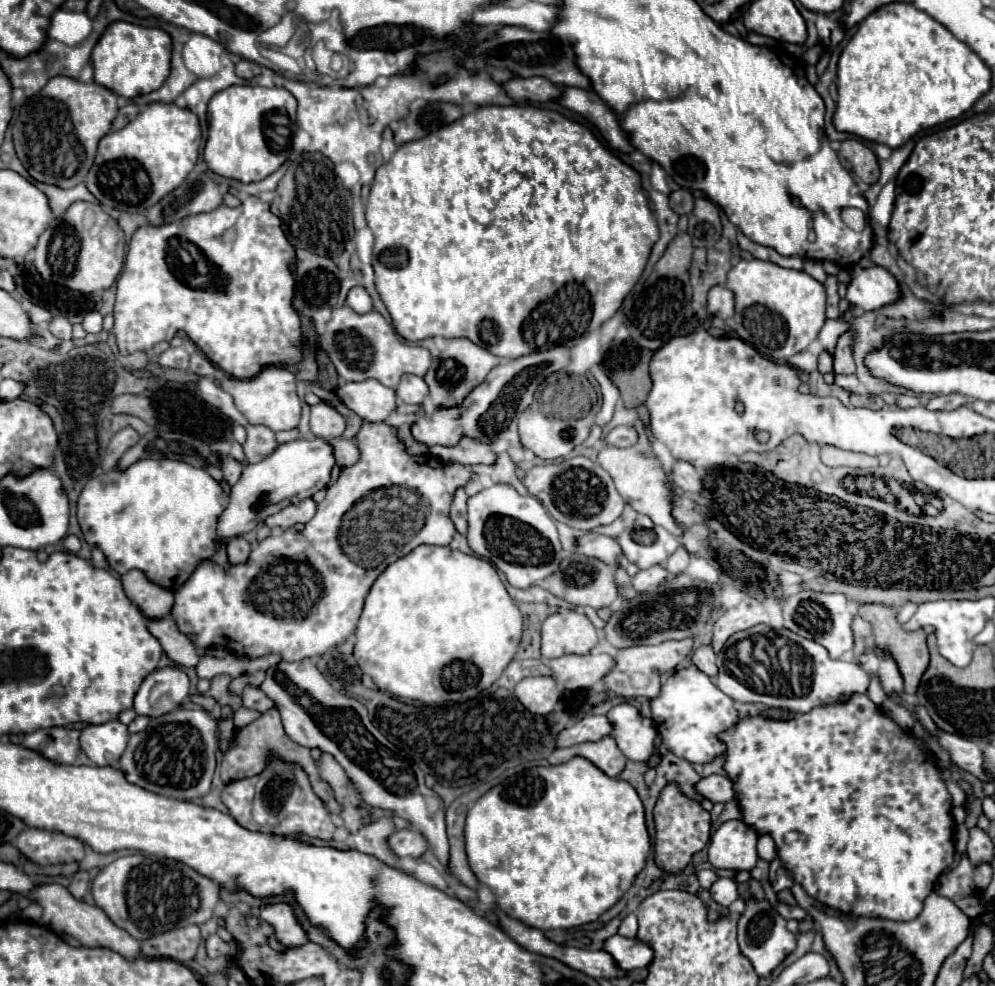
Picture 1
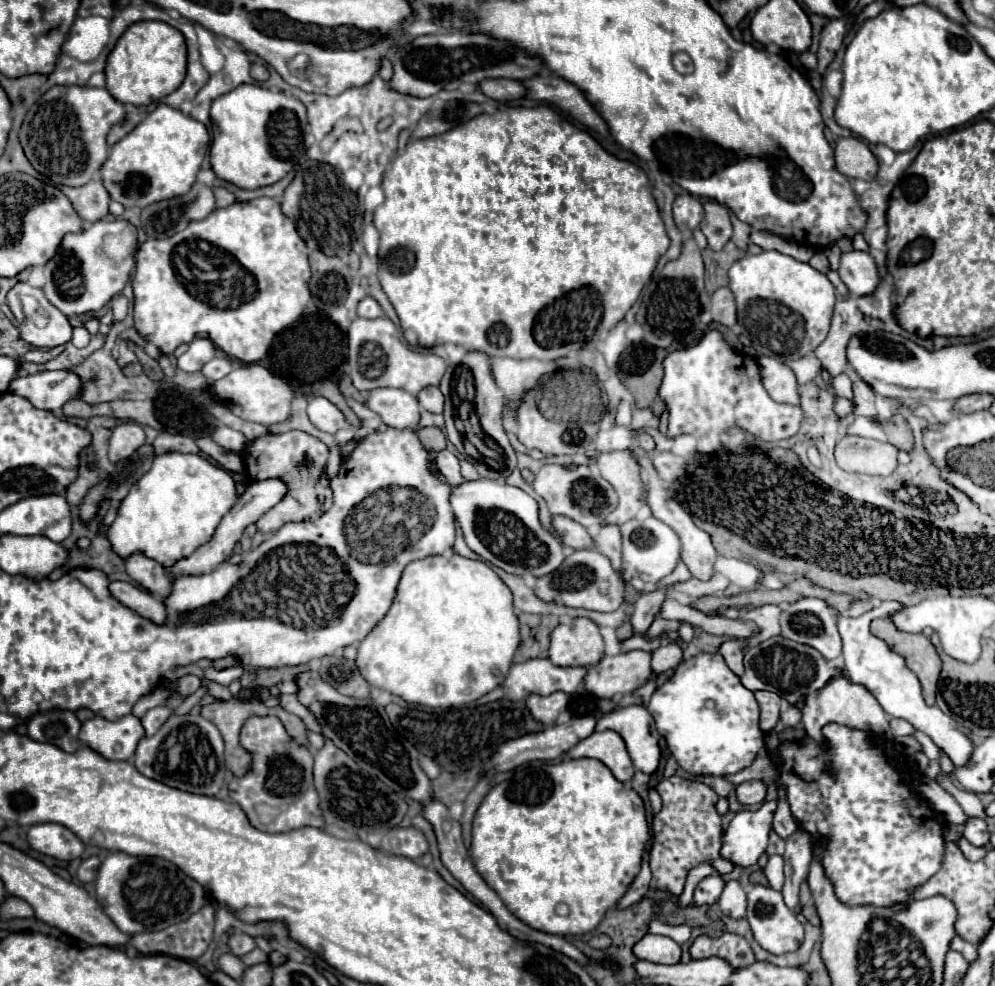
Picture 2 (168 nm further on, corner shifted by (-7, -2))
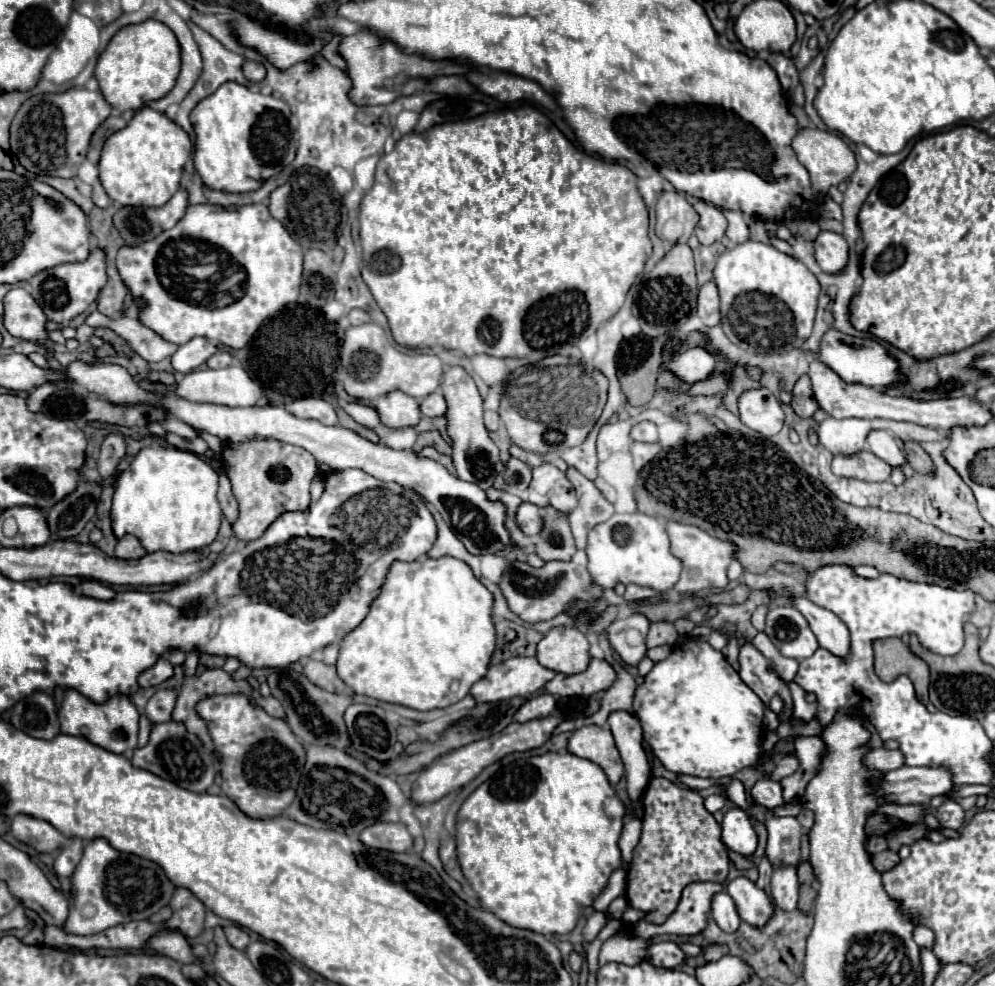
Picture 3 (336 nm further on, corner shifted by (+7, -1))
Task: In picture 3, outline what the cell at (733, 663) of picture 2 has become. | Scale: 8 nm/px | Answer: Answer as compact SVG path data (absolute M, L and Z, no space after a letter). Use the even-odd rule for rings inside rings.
M750 642L740 648L739 674L742 680L760 696L760 694L778 694L784 702L784 708L780 712L780 720L786 722L792 718L792 696L788 690L788 684L776 674L770 660L758 652Z

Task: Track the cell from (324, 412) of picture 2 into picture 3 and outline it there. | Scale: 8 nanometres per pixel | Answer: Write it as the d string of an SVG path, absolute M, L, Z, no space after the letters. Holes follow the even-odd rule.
M300 398L300 400L292 402L288 406L288 410L298 418L312 418L312 420L318 420L320 424L326 424L326 426L338 424L338 416L336 416L332 404L322 398Z

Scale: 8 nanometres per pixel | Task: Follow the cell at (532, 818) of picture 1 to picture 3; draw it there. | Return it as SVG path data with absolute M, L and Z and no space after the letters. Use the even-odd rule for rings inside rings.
M546 752L540 756L530 756L526 760L514 760L514 762L506 762L502 764L500 772L496 772L490 780L482 782L468 798L466 802L460 806L458 810L458 824L456 824L456 844L458 844L458 862L462 868L464 878L468 880L468 884L472 886L472 890L476 892L480 904L496 914L502 922L516 926L516 928L526 928L538 934L568 934L574 926L578 916L582 914L584 908L592 906L594 898L604 890L604 886L608 884L610 874L622 864L620 858L620 848L618 848L618 838L622 832L622 818L624 818L624 804L620 802L620 798L616 796L614 788L610 786L606 774L602 772L602 768L590 760L578 758L570 752Z

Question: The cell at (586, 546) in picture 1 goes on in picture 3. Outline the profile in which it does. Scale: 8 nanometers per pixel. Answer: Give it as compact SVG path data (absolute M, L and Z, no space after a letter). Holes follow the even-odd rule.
M522 502L516 510L516 524L518 528L526 534L526 536L536 536L542 526L544 526L544 520L542 520L542 512L536 504L530 504L530 502Z

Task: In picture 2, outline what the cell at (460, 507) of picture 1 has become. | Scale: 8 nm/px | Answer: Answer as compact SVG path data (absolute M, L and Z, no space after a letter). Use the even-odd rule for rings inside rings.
M440 451L438 453L438 457L436 457L436 467L438 467L438 471L446 477L446 481L450 483L450 485L462 485L464 483L464 477L460 475L460 463L458 463L458 459L454 457L454 453L450 453L450 451Z

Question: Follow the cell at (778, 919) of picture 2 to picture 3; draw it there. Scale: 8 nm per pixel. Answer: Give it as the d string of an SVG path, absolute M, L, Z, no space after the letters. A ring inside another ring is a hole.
M738 876L728 886L726 892L738 908L740 920L762 928L774 912L774 904L764 890L760 890L750 878Z

